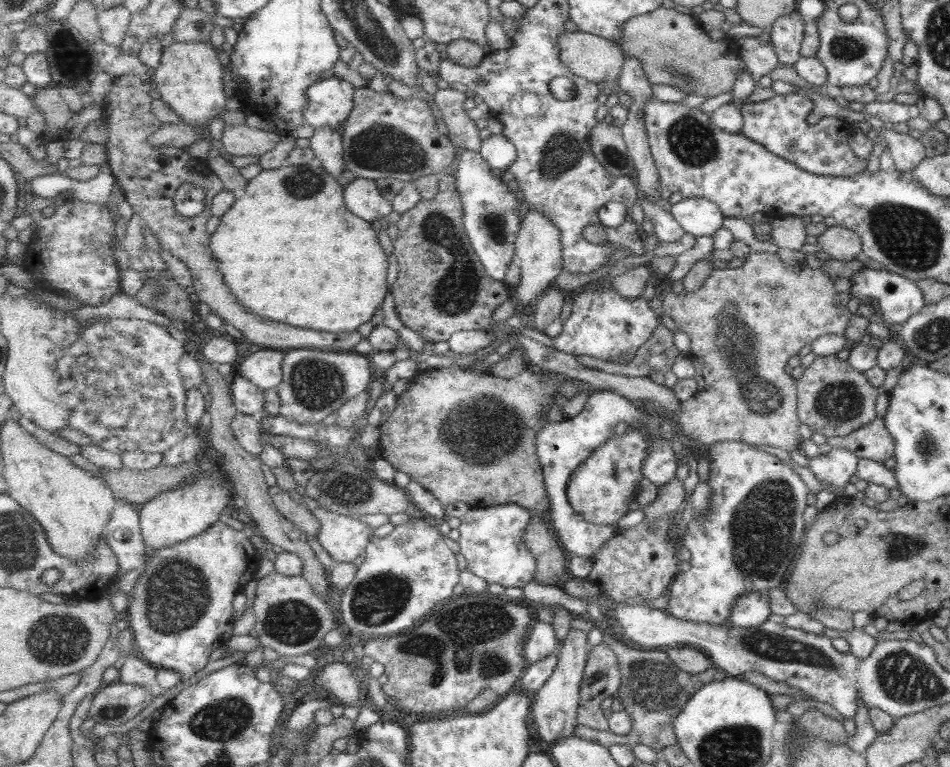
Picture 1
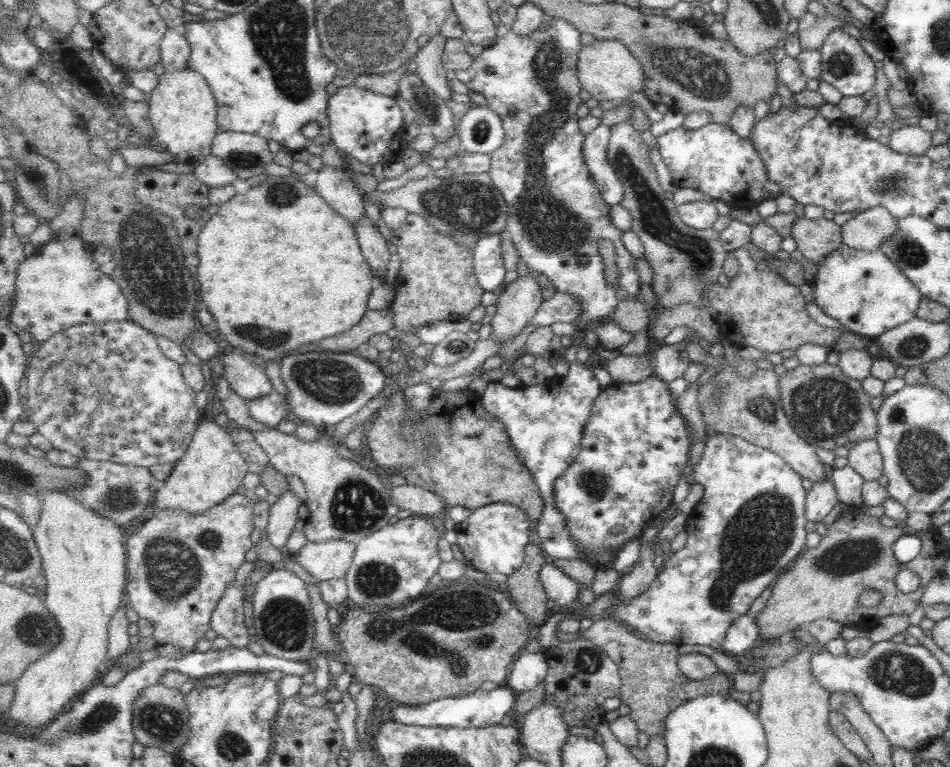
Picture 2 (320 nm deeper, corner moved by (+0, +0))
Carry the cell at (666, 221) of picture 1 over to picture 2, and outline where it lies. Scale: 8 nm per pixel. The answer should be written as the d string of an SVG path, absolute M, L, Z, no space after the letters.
M601 122L587 135L586 163L602 191L603 200L609 205L621 205L625 200L625 189L621 179L608 159L607 150L612 136L612 127Z

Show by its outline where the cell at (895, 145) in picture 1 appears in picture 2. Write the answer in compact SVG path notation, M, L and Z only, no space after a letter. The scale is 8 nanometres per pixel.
M901 126L889 134L887 147L907 156L924 155L931 147L930 133L915 126Z

